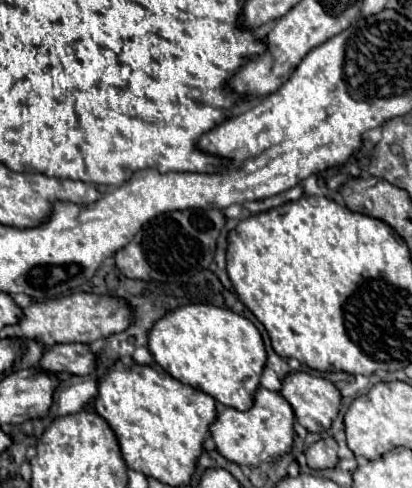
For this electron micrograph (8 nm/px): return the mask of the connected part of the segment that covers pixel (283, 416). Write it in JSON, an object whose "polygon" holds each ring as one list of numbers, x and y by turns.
{"polygon":[[258,388,250,410,240,412,234,408,224,408,222,412,218,412,218,418,210,426,210,430,216,448,224,458,236,462,238,466,256,468,262,462,270,462,290,452,294,440,294,410,280,392]]}

